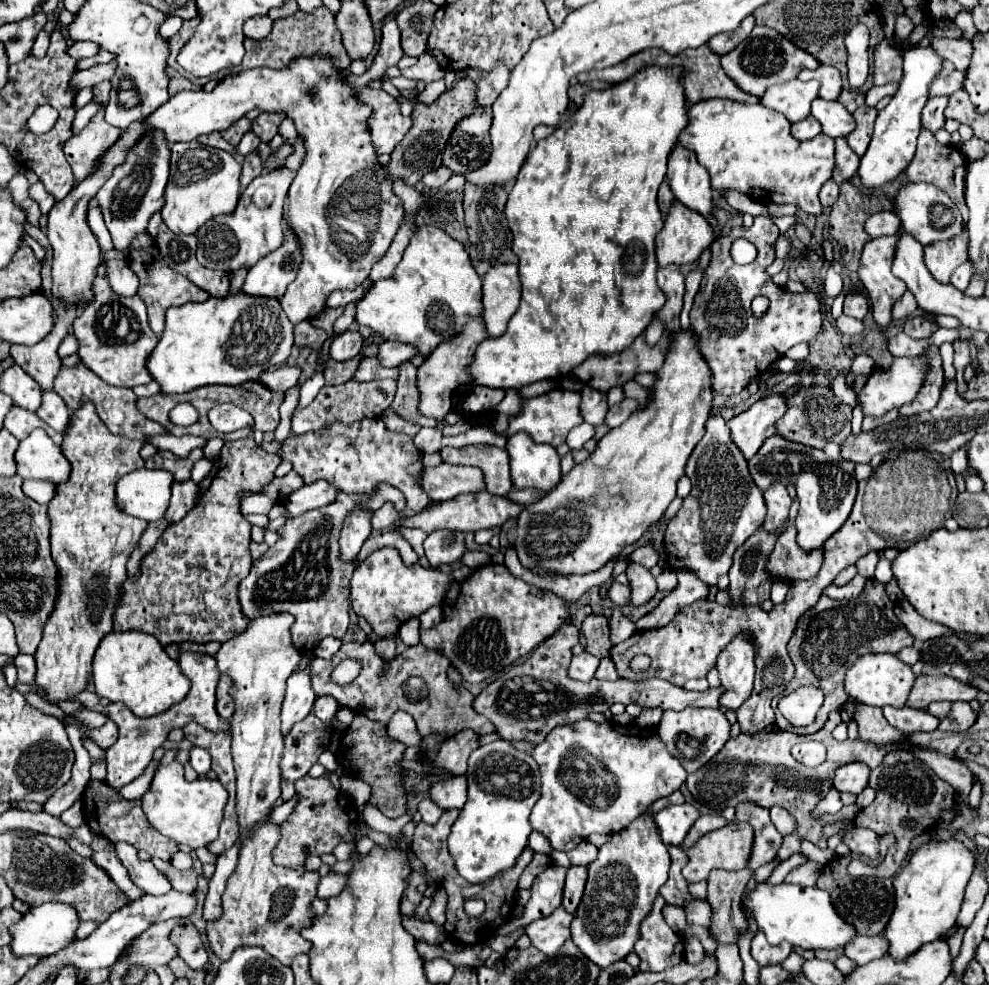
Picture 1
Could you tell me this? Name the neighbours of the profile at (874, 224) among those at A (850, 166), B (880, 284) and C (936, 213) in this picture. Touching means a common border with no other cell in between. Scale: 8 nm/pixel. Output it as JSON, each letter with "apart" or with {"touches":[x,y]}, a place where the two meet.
{"A":"apart","B":{"touches":[885,235]},"C":{"touches":[898,218]}}

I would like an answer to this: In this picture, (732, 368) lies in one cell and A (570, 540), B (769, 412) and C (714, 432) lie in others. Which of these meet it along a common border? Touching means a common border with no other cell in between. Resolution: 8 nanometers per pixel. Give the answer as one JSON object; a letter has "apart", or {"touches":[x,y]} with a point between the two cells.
{"A":{"touches":[704,359]},"B":"apart","C":"apart"}

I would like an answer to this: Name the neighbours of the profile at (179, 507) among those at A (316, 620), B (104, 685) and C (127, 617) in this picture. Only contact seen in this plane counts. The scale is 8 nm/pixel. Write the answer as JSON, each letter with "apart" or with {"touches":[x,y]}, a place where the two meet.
{"A":"apart","B":"apart","C":{"touches":[191,508]}}

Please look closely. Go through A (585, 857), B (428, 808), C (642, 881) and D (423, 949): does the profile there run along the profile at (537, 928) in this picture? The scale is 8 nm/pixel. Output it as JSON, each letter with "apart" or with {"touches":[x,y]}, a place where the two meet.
{"A":"apart","B":"apart","C":{"touches":[570,925]},"D":"apart"}

